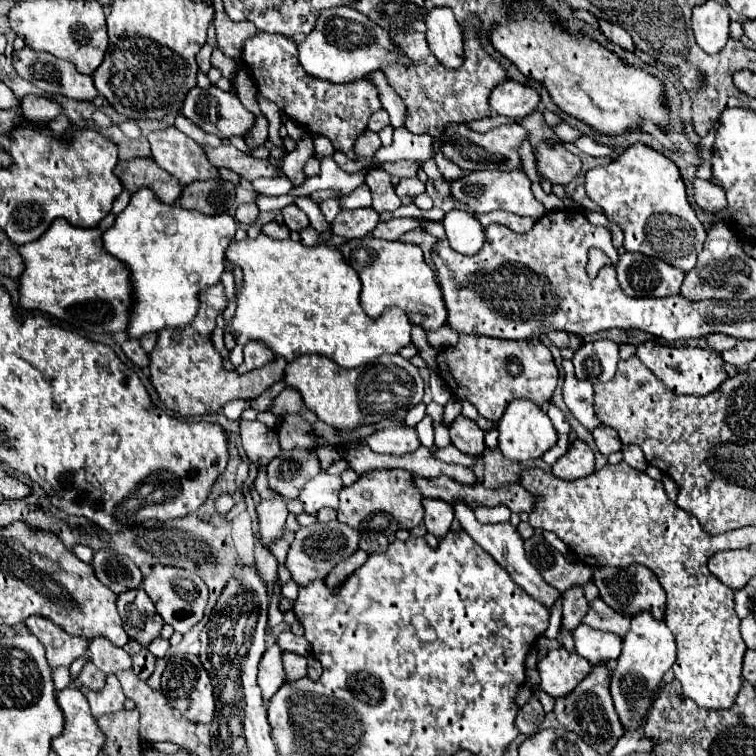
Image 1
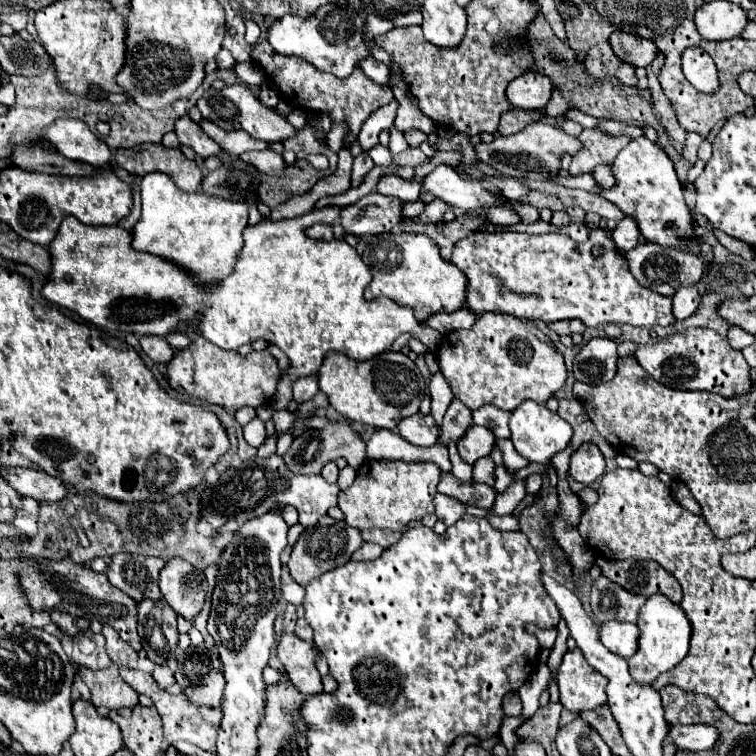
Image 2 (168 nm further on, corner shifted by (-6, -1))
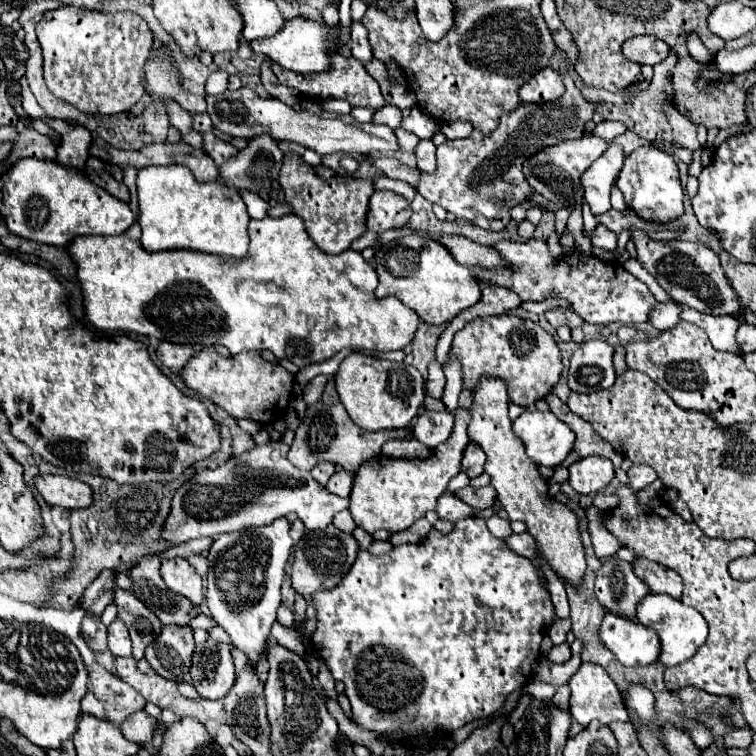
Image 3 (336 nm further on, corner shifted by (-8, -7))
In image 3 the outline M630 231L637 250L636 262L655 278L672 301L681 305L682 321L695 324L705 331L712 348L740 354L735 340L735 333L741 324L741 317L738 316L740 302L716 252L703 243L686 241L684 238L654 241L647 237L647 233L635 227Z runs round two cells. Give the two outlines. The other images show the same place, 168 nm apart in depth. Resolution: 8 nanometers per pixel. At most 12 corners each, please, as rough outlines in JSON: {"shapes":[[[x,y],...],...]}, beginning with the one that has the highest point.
{"shapes":[[[631,228],[636,262],[672,301],[713,316],[740,302],[703,243]],[[681,305],[682,321],[705,331],[712,348],[740,354],[739,316],[713,316]]]}

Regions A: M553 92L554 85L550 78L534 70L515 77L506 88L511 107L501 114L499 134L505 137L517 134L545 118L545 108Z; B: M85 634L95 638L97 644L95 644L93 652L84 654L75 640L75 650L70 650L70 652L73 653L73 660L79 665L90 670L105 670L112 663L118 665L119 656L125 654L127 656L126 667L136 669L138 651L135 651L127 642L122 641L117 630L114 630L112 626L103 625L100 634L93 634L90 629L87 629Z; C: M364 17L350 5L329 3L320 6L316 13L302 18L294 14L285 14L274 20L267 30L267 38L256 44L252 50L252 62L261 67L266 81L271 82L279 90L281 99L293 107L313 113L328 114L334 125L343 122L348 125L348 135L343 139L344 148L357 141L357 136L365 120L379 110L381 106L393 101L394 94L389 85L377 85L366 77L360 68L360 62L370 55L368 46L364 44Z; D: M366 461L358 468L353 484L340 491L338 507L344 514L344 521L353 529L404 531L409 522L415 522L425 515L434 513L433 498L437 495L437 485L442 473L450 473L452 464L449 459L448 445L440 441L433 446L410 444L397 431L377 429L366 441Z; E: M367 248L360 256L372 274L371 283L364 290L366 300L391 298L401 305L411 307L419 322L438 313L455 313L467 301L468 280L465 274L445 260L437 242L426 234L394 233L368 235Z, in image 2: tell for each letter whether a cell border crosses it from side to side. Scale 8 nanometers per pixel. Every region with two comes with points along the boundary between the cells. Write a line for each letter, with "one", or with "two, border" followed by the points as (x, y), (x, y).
A: two, border (511, 106), (522, 109), (544, 109)
B: two, border (102, 632), (105, 640), (104, 648), (112, 662)
C: two, border (266, 38), (278, 53), (302, 57), (322, 71), (338, 77), (346, 77), (359, 66)
D: two, border (367, 460), (370, 458), (402, 460), (405, 462), (417, 460), (431, 461), (442, 472)
E: one

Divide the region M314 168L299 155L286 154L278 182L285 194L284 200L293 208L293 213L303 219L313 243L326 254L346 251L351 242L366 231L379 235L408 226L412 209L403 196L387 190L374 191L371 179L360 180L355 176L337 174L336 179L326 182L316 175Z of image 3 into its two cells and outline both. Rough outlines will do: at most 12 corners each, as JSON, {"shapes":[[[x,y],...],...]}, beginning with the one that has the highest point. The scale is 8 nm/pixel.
{"shapes":[[[286,154],[278,182],[313,243],[337,255],[366,232],[371,179],[326,182]],[[387,190],[368,201],[364,227],[379,235],[408,226],[410,202]]]}

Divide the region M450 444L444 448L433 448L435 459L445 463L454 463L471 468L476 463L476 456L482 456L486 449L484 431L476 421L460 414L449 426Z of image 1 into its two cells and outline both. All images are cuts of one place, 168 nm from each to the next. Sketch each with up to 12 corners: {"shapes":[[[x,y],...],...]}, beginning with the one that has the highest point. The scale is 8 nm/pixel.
{"shapes":[[[460,414],[449,426],[450,444],[459,452],[482,456],[484,431]],[[452,444],[433,448],[438,461],[471,468],[476,456],[461,453]]]}

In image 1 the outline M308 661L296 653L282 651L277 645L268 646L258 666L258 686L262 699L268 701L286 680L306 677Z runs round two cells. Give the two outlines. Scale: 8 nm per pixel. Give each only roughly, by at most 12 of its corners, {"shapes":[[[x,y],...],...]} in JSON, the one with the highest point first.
{"shapes":[[[268,646],[258,666],[258,686],[268,701],[286,681],[282,649]],[[283,651],[286,680],[306,677],[308,661]]]}

